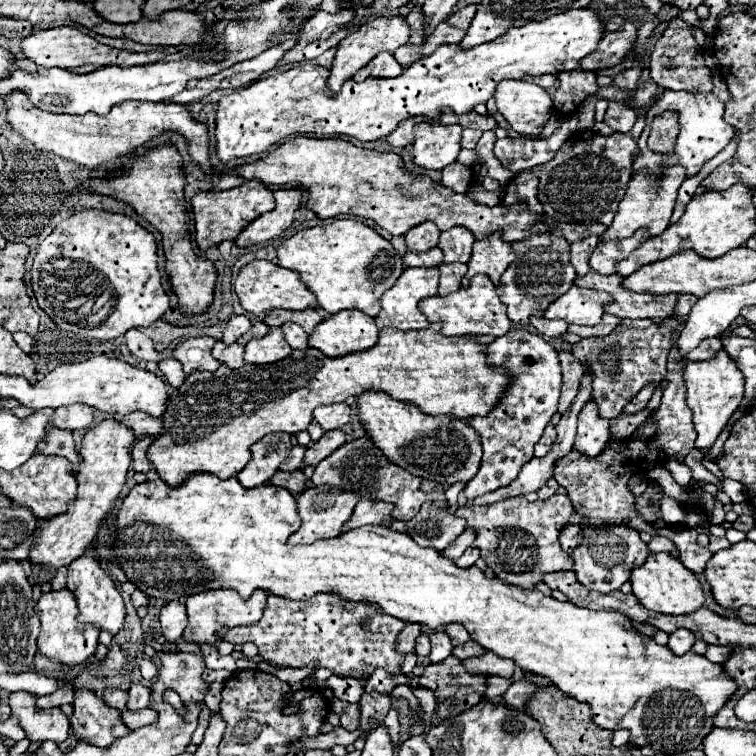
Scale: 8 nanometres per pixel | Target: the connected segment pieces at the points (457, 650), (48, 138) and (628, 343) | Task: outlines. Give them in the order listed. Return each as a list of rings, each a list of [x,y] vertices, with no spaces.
[[[469,640],[469,642],[465,642],[465,644],[453,648],[453,656],[457,656],[459,660],[463,660],[463,658],[471,658],[471,656],[483,656],[485,652],[487,652],[487,650],[485,650],[481,644],[473,642],[473,640]]]
[[[11,92],[7,96],[7,122],[15,132],[19,132],[25,140],[33,142],[39,150],[51,152],[65,160],[71,160],[79,166],[99,168],[107,162],[117,162],[121,156],[135,152],[137,148],[145,146],[153,138],[175,132],[185,136],[187,152],[193,162],[201,166],[203,172],[211,174],[215,168],[209,162],[209,128],[203,122],[191,118],[189,104],[175,104],[175,102],[123,102],[113,106],[113,110],[105,116],[97,114],[83,114],[83,116],[69,116],[69,114],[49,114],[39,110],[23,92]]]
[[[679,294],[673,316],[655,324],[649,318],[641,320],[621,320],[621,324],[607,336],[601,338],[583,338],[573,346],[573,356],[581,362],[585,374],[593,378],[593,400],[599,404],[599,414],[603,418],[617,418],[623,406],[639,394],[651,382],[661,382],[667,376],[667,356],[673,346],[673,332],[687,320],[691,306],[697,302],[697,296]]]

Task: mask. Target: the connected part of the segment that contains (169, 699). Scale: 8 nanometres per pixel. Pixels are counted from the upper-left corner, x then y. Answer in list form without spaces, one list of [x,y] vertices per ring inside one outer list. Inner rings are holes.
[[[165,690],[163,692],[163,700],[167,702],[167,704],[171,704],[175,710],[177,710],[177,714],[181,714],[181,716],[185,716],[185,704],[181,702],[181,698],[177,696],[177,692],[173,692],[173,690]]]

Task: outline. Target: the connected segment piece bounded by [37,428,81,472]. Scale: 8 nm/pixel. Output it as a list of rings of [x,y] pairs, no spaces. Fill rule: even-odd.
[[[51,428],[49,436],[41,442],[41,448],[37,448],[37,452],[57,454],[57,456],[67,458],[71,462],[71,466],[73,466],[73,472],[77,472],[77,464],[81,462],[81,456],[77,456],[75,440],[73,440],[71,432],[65,432],[61,428]]]

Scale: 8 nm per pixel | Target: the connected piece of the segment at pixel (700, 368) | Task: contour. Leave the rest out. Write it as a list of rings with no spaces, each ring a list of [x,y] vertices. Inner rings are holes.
[[[721,350],[717,352],[717,356],[713,356],[713,360],[687,362],[683,378],[687,388],[687,406],[693,412],[693,428],[697,432],[695,448],[711,448],[743,400],[743,374],[739,372],[731,356]]]

